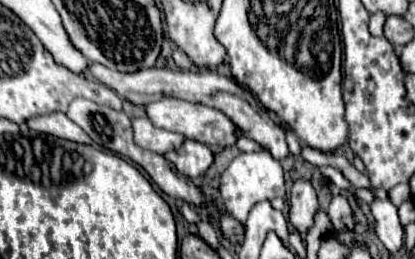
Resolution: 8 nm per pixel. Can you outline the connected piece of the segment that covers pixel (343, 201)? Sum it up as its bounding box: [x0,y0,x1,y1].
[326,194,354,232]

